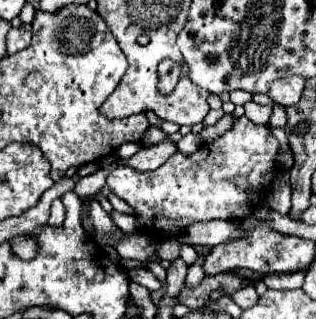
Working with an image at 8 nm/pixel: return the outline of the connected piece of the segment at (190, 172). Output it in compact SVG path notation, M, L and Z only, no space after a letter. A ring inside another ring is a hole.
M240 117L222 137L204 143L196 153L174 153L162 167L154 171L136 171L118 165L106 179L114 195L136 209L136 217L146 231L168 231L178 235L196 221L210 219L244 219L248 209L264 199L264 191L274 181L266 175L276 167L278 141L268 125L254 125Z

